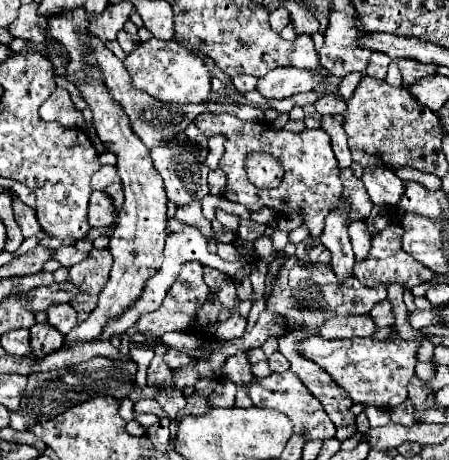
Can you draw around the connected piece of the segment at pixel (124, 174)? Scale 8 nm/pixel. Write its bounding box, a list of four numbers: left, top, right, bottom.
[65,70,167,342]

